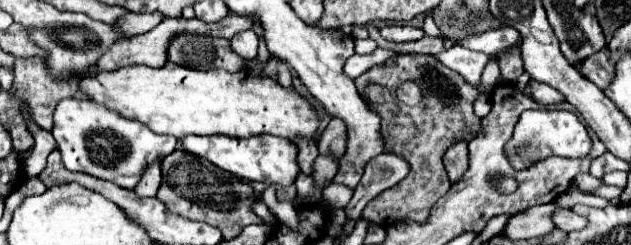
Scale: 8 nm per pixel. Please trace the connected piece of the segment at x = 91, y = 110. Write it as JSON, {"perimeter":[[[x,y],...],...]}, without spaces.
{"perimeter":[[[65,99],[57,105],[53,117],[53,139],[69,171],[81,171],[125,189],[135,189],[145,169],[175,151],[177,139],[171,135],[157,135],[139,121],[123,119],[121,115],[103,109],[85,99]]]}

